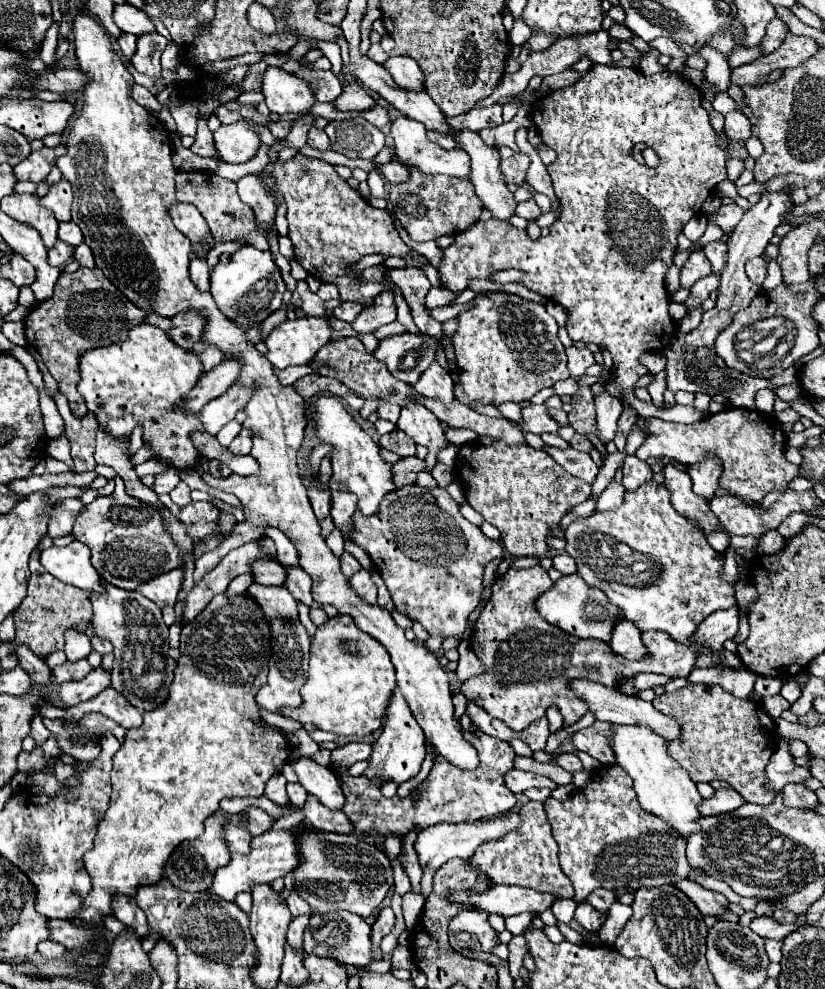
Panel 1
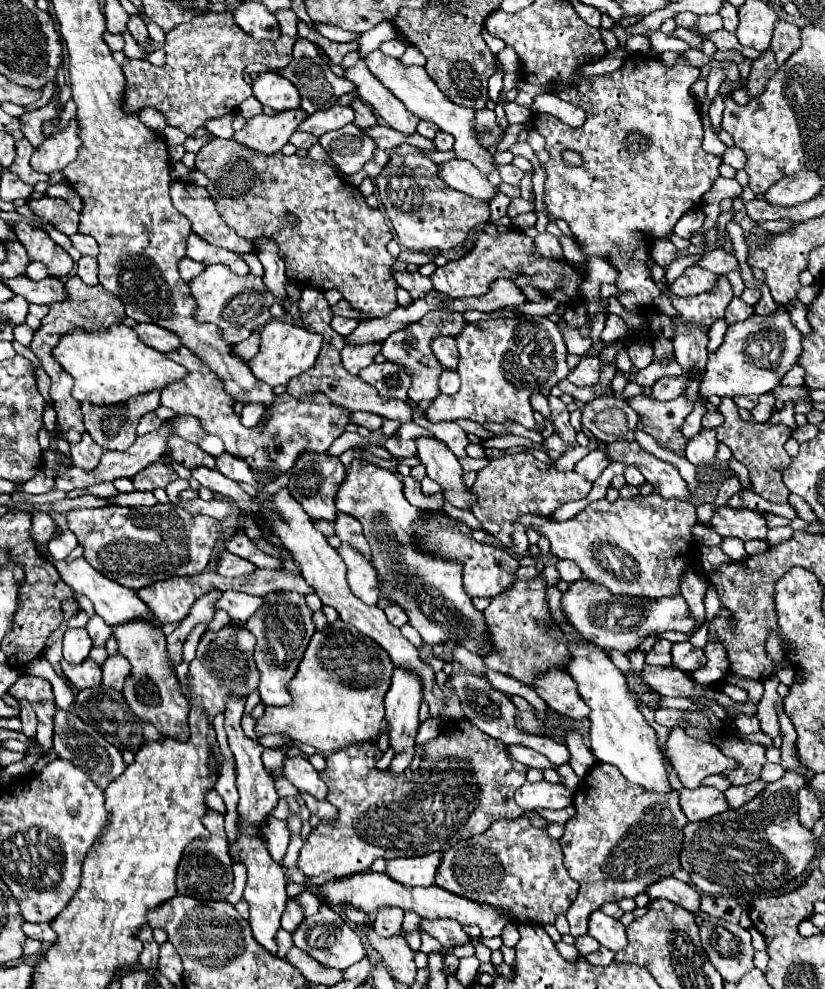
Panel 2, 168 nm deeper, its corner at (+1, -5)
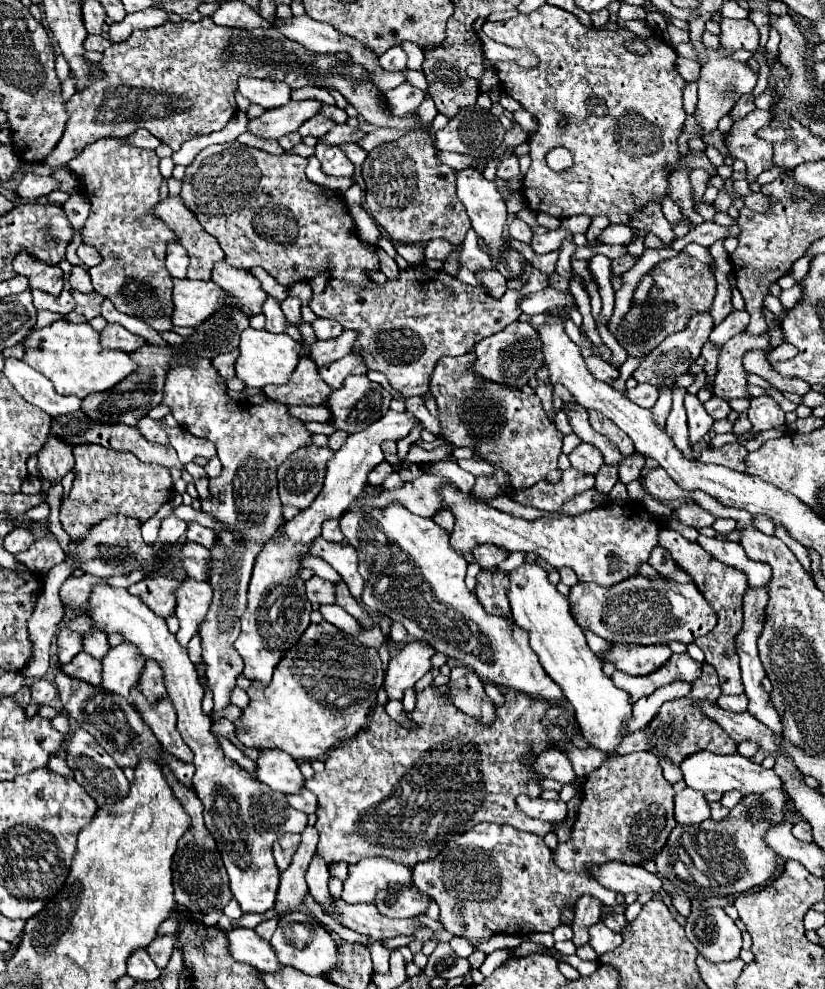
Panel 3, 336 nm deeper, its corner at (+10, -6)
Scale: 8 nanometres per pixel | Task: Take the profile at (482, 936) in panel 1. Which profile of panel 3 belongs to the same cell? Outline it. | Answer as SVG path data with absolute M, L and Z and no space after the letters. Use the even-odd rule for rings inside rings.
M333 899L331 909L325 909L323 905L321 905L321 909L327 915L331 915L331 913L337 915L341 925L345 925L357 933L371 935L375 941L383 941L383 939L397 937L397 935L411 935L411 933L415 933L417 927L421 927L413 919L383 917L373 903L349 905L343 899Z

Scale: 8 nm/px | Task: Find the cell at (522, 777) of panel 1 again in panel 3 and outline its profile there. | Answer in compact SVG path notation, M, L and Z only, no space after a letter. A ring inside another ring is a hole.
M527 795L517 799L517 805L535 819L541 821L549 821L549 823L557 823L563 821L567 817L567 803L563 801L545 801L545 799L529 799Z

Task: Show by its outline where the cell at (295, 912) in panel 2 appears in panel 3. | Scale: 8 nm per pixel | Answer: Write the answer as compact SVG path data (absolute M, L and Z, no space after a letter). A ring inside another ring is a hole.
M307 825L301 833L301 847L295 853L293 863L281 873L281 885L279 885L279 893L277 893L277 901L275 901L275 907L279 913L301 907L301 901L309 891L307 883L305 883L305 871L315 855L317 841L319 841L317 829Z

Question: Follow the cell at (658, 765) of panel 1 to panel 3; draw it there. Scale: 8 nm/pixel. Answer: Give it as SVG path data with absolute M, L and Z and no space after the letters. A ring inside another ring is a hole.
M525 561L517 569L509 571L507 577L507 597L513 621L521 629L529 631L529 643L537 653L543 669L561 687L563 695L573 705L583 737L593 747L605 753L615 753L615 747L621 743L623 721L631 715L629 695L617 689L611 677L603 673L603 663L589 649L581 627L571 615L569 599L561 595L553 583L549 583L547 571L541 565Z

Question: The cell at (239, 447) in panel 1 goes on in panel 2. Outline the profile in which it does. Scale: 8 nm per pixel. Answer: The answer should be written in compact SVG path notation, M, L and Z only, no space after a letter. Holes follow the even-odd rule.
M220 454L216 458L216 464L218 464L218 470L236 480L236 482L246 482L246 484L256 484L256 478L248 466L248 462L244 458L234 458L232 454Z

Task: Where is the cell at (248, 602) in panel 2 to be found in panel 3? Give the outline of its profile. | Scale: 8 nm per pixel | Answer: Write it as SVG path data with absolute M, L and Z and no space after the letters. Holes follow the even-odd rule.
M187 577L175 589L175 597L177 597L175 617L179 619L181 625L177 633L177 641L181 647L187 647L191 637L197 633L197 623L205 619L205 607L209 607L209 599L211 599L209 583L193 581Z

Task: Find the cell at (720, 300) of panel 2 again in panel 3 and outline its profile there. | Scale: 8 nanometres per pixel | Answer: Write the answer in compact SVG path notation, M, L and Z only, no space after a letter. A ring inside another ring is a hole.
M709 313L705 315L693 315L693 319L689 319L689 327L687 331L679 331L679 333L673 333L671 337L667 337L651 355L647 355L639 367L635 369L633 377L639 381L639 383L649 383L653 385L657 391L665 385L665 387L671 387L675 385L675 375L683 375L683 373L689 373L693 363L697 361L697 357L701 355L701 347L705 345L707 337L709 337L709 331L713 329L713 319Z

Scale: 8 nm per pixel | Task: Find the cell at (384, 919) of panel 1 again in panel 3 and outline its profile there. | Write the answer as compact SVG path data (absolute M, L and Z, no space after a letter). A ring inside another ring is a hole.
M393 885L377 893L375 905L381 915L391 919L403 919L425 913L429 901L429 895L421 893L415 885Z

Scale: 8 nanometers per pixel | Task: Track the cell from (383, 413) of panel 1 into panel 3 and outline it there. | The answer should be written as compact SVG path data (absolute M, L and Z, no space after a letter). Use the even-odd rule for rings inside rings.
M287 405L287 411L289 411L289 415L297 417L301 421L321 421L321 423L325 423L331 417L331 415L327 415L329 409L325 409L323 405L319 405L319 407L303 407L303 405L293 407L293 405Z

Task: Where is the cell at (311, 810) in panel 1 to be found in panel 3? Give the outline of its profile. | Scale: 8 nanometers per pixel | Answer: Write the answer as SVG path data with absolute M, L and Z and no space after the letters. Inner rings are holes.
M305 787L299 793L287 795L287 799L289 799L289 805L291 807L295 807L295 809L307 813L307 815L317 811L317 799L315 799L315 795L309 789L305 789Z

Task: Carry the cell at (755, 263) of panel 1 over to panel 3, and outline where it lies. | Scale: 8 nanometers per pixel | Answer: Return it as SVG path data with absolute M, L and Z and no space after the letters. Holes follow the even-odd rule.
M733 311L721 325L717 325L711 335L709 335L709 341L715 345L715 347L723 347L729 339L733 339L735 335L743 333L745 327L749 325L749 313L747 311Z

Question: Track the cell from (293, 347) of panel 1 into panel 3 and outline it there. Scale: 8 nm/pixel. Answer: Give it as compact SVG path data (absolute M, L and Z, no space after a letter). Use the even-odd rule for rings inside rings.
M247 327L241 335L241 343L239 343L239 357L235 361L235 375L247 385L247 387L265 387L269 383L273 385L281 385L289 379L289 375L293 373L293 367L297 367L299 361L299 351L301 345L297 345L289 335L285 333L269 333L265 329L257 331L253 327Z

